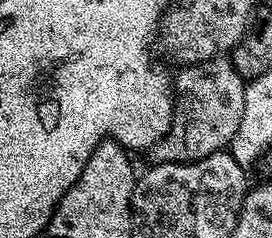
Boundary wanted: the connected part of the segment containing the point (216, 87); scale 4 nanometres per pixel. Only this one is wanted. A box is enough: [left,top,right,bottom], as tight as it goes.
[150,56,245,164]

